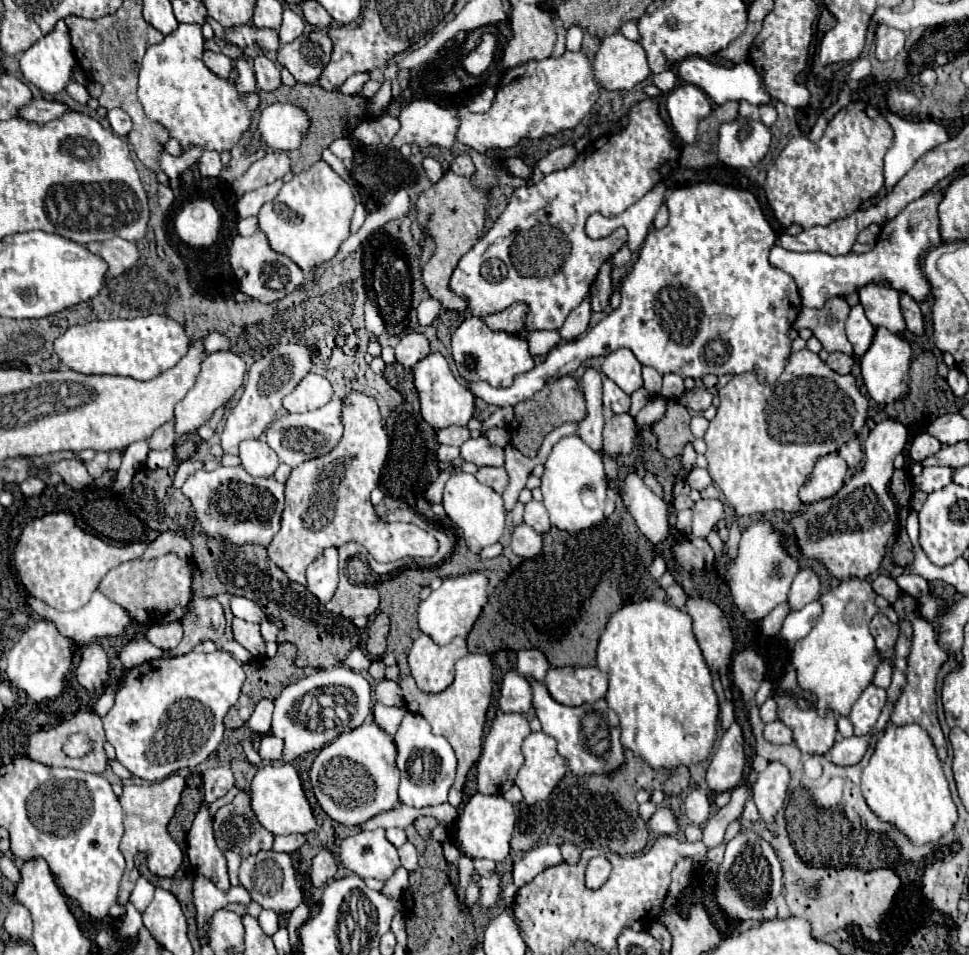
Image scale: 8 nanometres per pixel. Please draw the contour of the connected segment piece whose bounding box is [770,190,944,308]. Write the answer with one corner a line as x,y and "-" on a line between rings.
932,190
918,200
912,200
898,216
888,220
882,226
880,240
866,254
846,254
846,256
830,256
826,252
808,252
798,254
774,246
770,250
770,262
786,262
786,272
796,280
800,288
800,298
806,308
822,308
826,300
836,296
856,294
866,284
890,284
896,292
908,294
916,302
932,300
932,286
924,274
924,258
926,254
942,244
940,238
940,220
938,220
938,204
944,198
942,190

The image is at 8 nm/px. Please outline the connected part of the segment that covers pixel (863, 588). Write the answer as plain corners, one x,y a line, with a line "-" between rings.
856,578
842,582
832,592
826,592
820,596
824,612
816,620
816,626
792,648
792,664
798,672
798,684
802,690
808,690
816,696
820,716
824,716
826,710
848,716
852,704
872,684
878,664
884,662
868,628
874,614
878,614
874,596
876,594
870,582
860,582

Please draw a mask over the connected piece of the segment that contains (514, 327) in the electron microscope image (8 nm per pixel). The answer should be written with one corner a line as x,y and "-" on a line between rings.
518,302
518,304
512,304
510,308
502,310
502,312
496,312
496,314
490,314
484,318
486,326
490,330
502,330
502,332
510,332
510,334
522,334
524,332
524,322
526,322
526,304

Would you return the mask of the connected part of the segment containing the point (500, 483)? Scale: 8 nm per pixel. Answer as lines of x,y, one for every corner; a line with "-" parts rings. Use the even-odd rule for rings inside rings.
480,468
476,478
478,478
478,482
490,486
498,494
502,494
506,490
506,486
508,486
506,468

